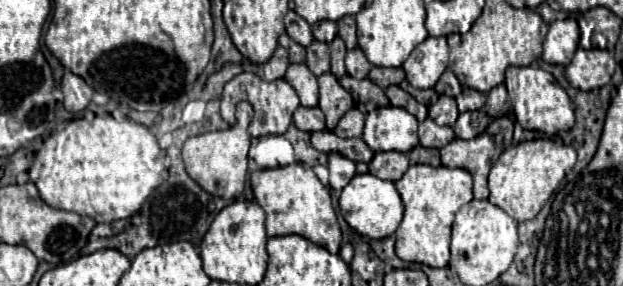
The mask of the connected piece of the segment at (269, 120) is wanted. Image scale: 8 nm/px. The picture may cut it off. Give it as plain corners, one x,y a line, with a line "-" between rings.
242,72
242,74
234,76
234,78
224,86
220,112
222,112
222,118
224,118
230,126
236,124
234,110
236,110
236,102
240,102
240,100
248,100
248,102
254,106
254,118
252,118
250,128
248,128
248,132
250,132
254,138
268,136
268,134
284,134
284,132
288,130
288,126
292,124
292,114
294,114
296,108
300,106
300,100
298,100
296,90
294,90
284,78
274,80
274,82
266,82
266,80
262,80
262,78
258,78
256,74
250,74
250,72

